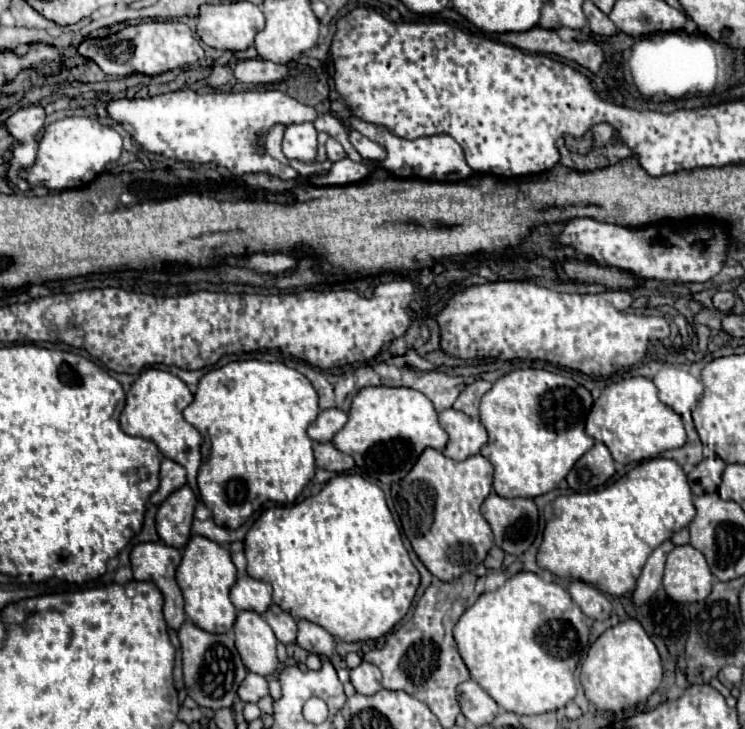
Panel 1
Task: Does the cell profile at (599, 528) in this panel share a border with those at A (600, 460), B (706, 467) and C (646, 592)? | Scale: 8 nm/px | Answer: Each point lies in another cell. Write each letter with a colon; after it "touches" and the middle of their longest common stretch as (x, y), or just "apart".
A: touches (590, 490)
B: touches (689, 485)
C: touches (645, 561)

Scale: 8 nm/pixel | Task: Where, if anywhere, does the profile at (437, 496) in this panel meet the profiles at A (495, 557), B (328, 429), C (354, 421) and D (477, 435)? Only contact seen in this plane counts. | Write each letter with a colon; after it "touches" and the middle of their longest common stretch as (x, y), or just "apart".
A: touches (486, 554)
B: apart
C: touches (418, 458)
D: touches (458, 460)

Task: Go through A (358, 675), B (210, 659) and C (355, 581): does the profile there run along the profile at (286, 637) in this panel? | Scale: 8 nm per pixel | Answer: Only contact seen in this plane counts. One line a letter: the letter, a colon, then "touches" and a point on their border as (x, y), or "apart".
A: apart
B: apart
C: touches (284, 611)

